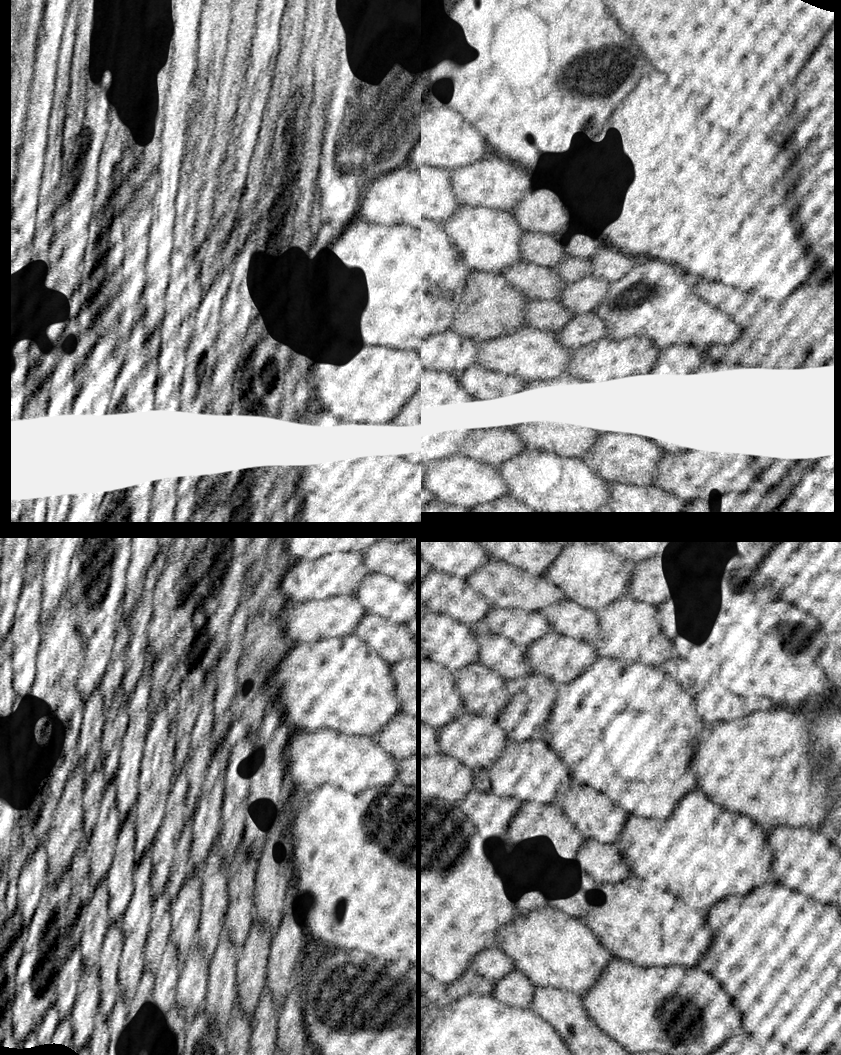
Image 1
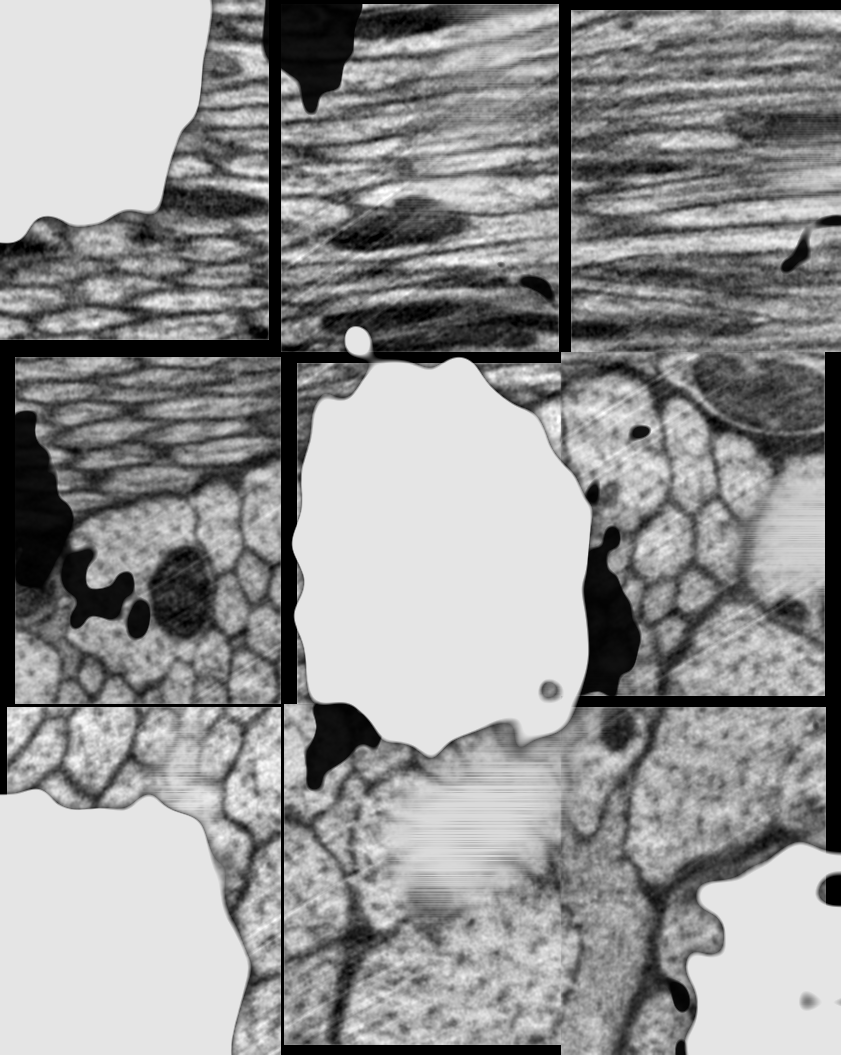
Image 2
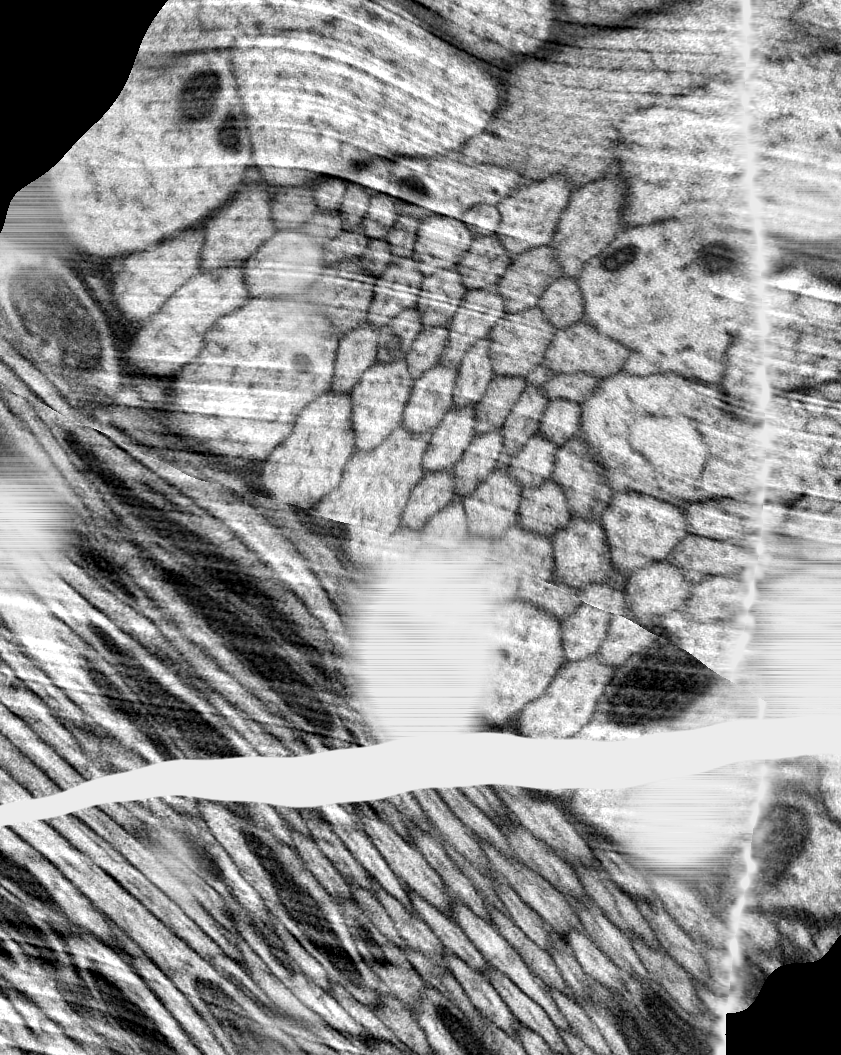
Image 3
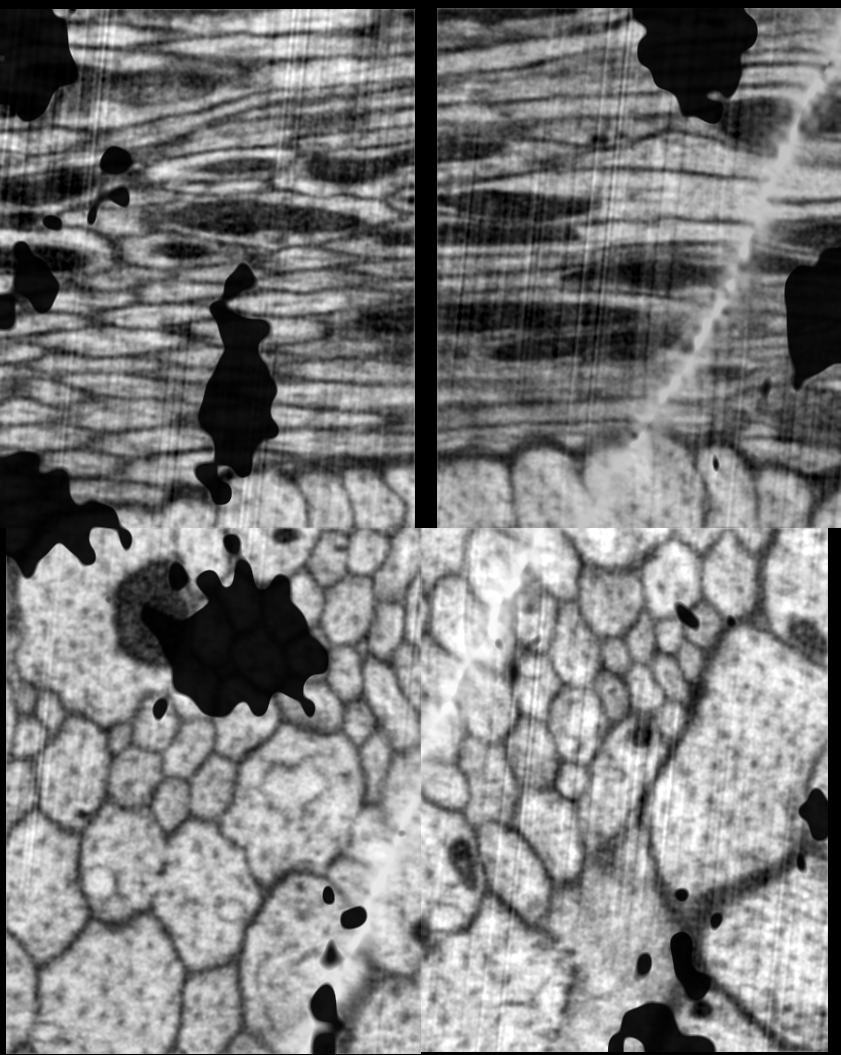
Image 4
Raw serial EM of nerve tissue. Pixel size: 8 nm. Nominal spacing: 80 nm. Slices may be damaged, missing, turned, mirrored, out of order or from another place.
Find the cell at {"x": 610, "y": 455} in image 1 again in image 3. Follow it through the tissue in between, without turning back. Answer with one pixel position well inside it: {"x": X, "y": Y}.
{"x": 481, "y": 266}

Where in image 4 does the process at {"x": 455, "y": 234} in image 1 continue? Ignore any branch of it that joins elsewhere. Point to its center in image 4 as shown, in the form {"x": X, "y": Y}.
{"x": 672, "y": 577}

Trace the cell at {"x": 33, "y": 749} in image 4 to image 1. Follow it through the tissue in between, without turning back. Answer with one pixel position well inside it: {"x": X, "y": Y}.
{"x": 516, "y": 989}

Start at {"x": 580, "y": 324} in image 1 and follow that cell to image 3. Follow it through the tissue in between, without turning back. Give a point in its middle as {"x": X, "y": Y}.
{"x": 401, "y": 241}

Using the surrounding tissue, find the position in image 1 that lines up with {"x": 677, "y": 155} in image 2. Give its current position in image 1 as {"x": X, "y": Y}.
{"x": 102, "y": 173}

